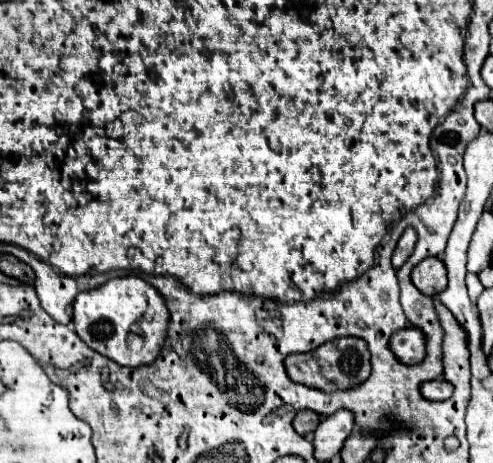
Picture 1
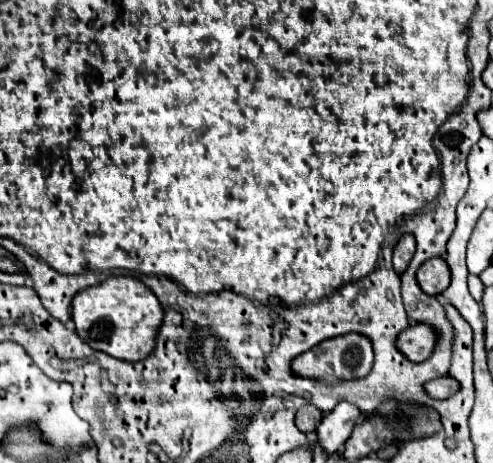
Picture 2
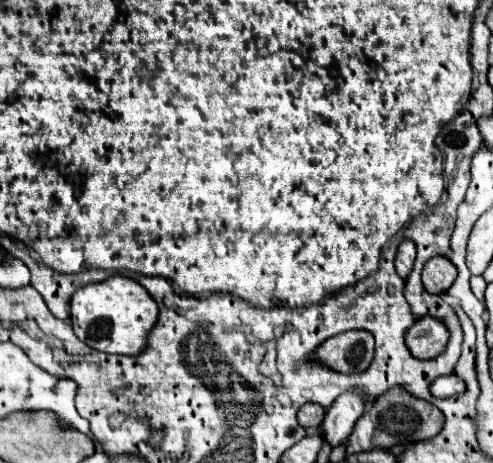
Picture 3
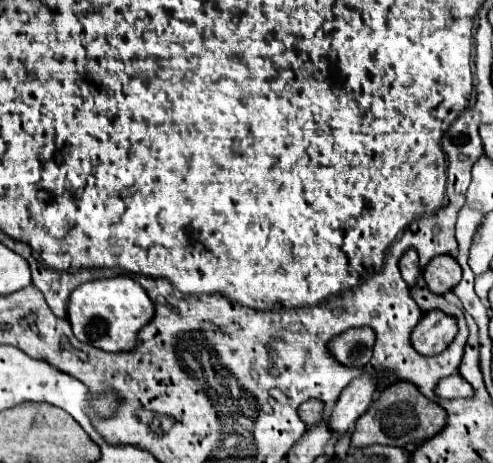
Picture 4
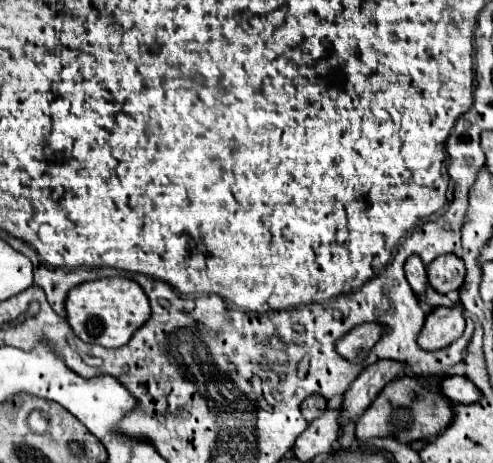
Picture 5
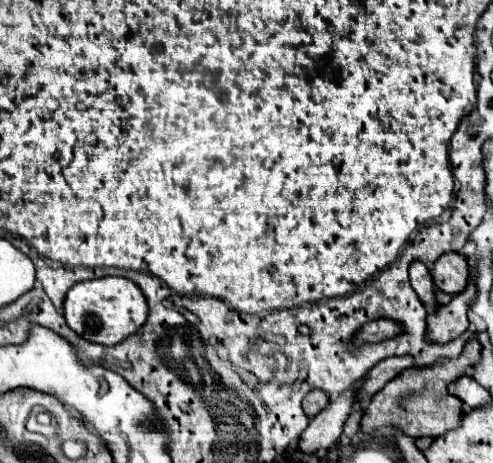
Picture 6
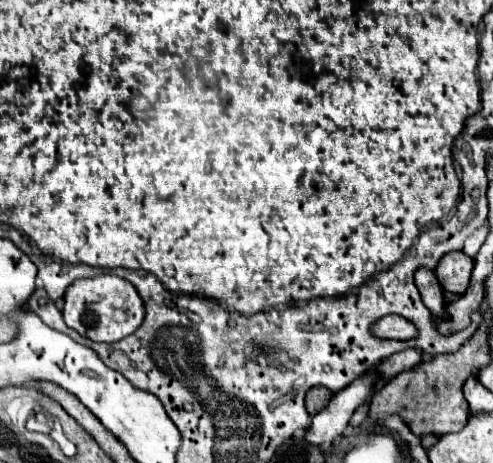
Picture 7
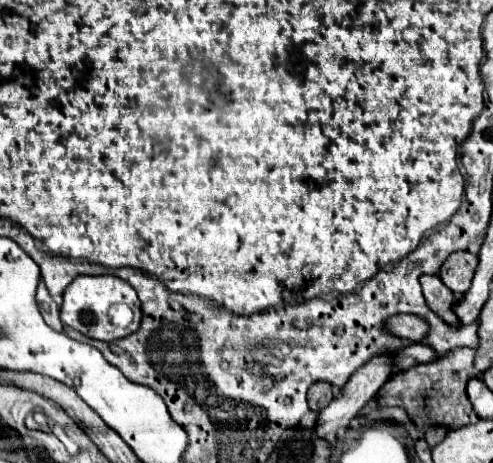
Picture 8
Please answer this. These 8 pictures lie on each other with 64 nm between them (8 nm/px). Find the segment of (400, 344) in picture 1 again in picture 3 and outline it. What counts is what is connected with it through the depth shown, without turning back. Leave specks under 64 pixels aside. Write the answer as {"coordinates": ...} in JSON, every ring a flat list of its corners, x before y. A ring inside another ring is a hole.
{"coordinates":[[420,318,414,322,414,326,404,334,404,344,410,350,410,354,418,360,430,360,438,356,448,342,448,330,440,320]]}

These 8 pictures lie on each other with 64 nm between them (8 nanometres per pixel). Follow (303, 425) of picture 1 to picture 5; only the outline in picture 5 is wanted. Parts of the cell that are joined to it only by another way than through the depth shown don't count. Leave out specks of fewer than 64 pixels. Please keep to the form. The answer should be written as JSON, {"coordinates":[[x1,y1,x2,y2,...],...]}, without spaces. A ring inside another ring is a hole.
{"coordinates":[[310,396,310,398,306,398,306,400,302,402,302,406,300,406,300,412,302,412,302,416,304,416,308,422,312,422,312,420,318,418,318,416,322,416,324,410,326,410,326,400,324,400,322,396]]}

